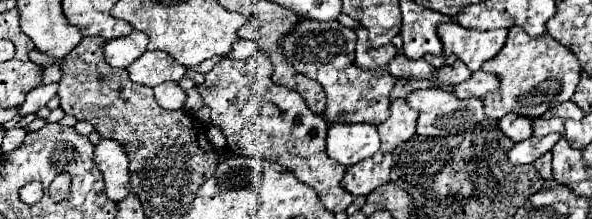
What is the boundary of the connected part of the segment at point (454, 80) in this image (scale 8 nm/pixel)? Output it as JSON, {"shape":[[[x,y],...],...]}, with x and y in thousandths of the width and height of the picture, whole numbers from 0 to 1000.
{"shape":[[[772,274],[762,301],[748,301],[738,320],[738,365],[748,384],[779,384],[785,365],[792,365],[799,329],[792,311],[785,311],[785,292],[779,292],[779,274]]]}

